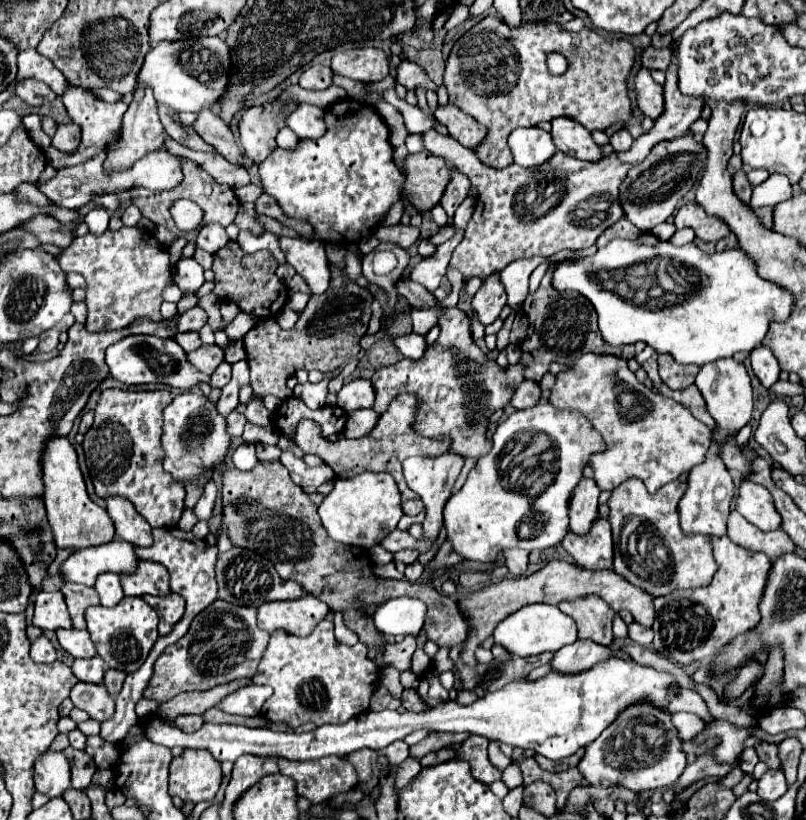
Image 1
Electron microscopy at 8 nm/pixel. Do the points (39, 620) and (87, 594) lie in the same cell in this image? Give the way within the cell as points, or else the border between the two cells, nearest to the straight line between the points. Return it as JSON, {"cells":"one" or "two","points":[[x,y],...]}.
{"cells":"two","points":[[60,590],[61,593],[63,593],[63,597],[68,609],[68,614],[70,615],[72,621],[72,628]]}

